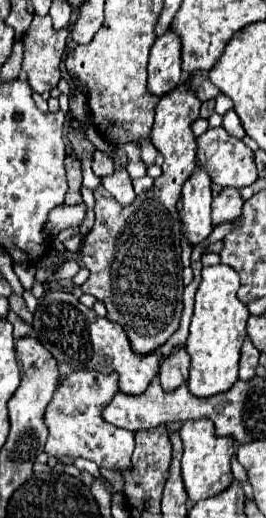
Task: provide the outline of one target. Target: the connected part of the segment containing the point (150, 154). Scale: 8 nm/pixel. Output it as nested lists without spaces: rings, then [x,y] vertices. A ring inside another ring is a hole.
[[[145,138],[140,139],[140,145],[141,145],[141,157],[146,167],[154,165],[156,158],[159,154],[157,149],[154,147],[150,140]]]

